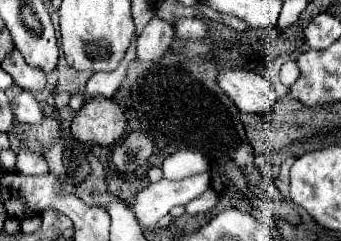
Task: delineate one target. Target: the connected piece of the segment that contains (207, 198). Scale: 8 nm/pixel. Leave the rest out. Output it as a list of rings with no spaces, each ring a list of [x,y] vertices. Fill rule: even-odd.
[[[208,189],[206,193],[202,193],[202,195],[196,197],[192,203],[186,205],[186,213],[188,213],[188,215],[206,213],[206,211],[210,211],[216,203],[218,203],[218,195],[214,193],[214,189]]]

